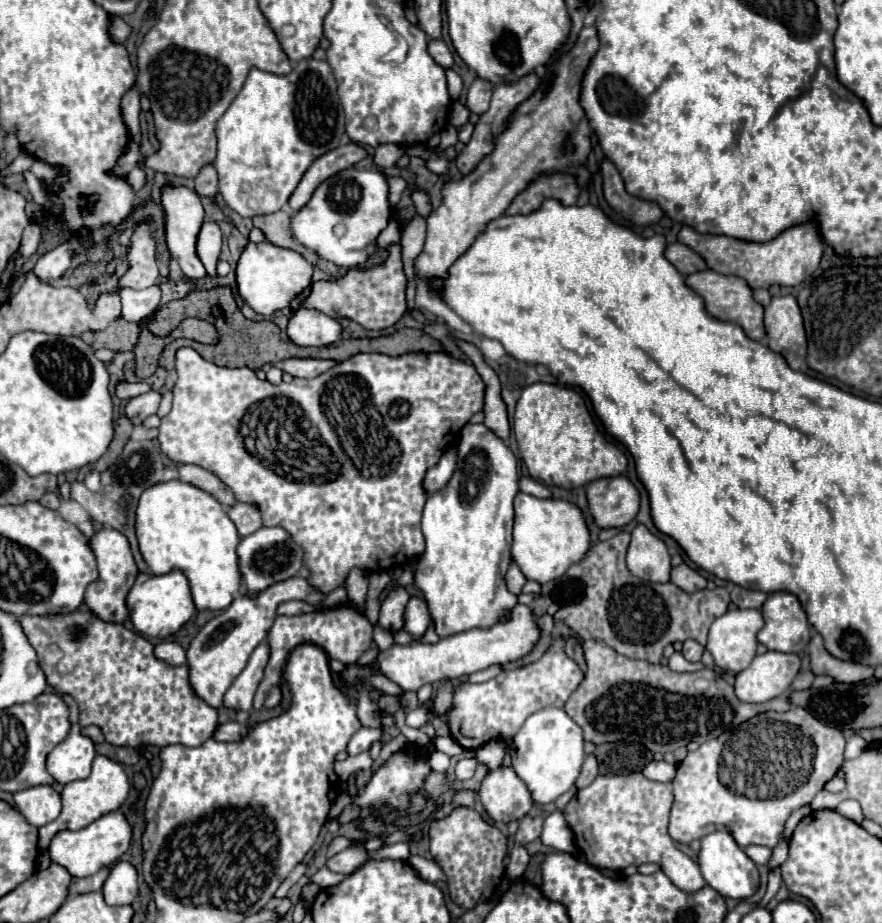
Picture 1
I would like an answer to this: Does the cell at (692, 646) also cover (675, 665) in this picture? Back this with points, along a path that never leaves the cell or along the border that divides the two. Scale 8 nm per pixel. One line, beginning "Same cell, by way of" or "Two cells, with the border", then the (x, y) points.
Two cells, with the border (682, 652), (684, 654), (684, 657), (688, 659), (689, 662), (700, 663)

